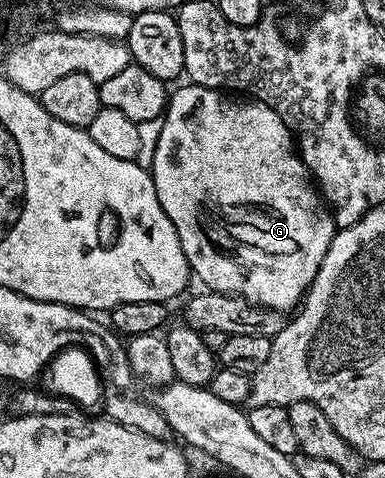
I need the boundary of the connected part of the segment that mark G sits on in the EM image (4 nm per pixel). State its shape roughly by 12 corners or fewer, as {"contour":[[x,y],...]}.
{"contour":[[180,83],[149,171],[194,279],[290,313],[337,229],[268,104]]}

